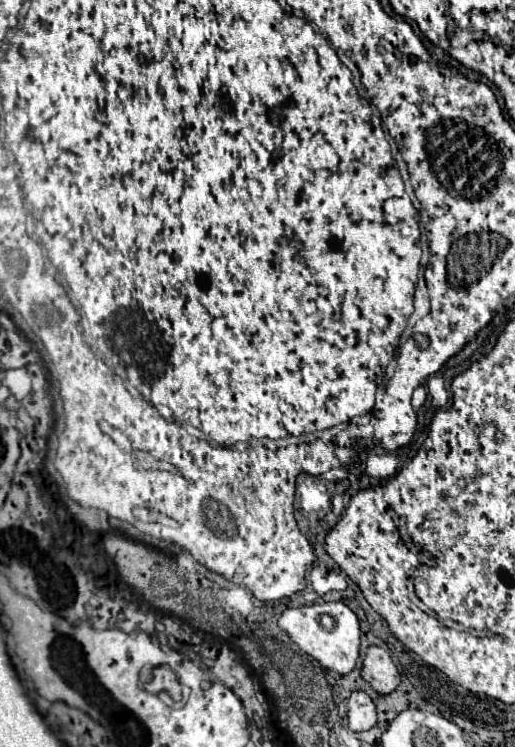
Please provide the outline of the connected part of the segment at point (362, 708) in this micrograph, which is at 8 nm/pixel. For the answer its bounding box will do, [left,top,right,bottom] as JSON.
[348,691,376,731]

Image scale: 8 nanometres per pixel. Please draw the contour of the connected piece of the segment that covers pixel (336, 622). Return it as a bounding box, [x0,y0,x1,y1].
[278,601,360,673]

